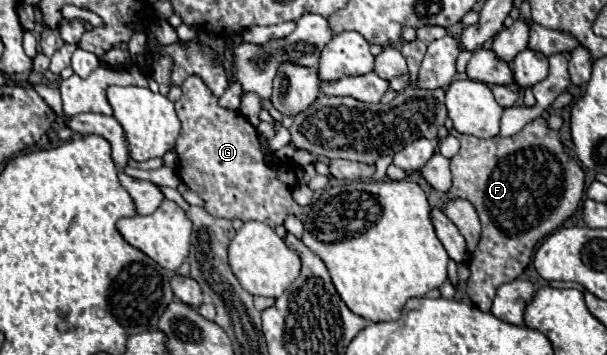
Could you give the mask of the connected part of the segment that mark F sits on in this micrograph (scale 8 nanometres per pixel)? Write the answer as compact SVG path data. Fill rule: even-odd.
M536 117L534 121L526 123L524 129L512 137L478 139L460 133L452 135L460 139L460 151L450 159L452 187L448 191L448 197L468 199L478 211L482 223L482 239L470 263L468 295L480 311L490 311L498 287L518 279L530 263L536 243L556 231L578 209L578 203L584 195L584 171L578 161L564 151L560 133L550 129L544 117Z

